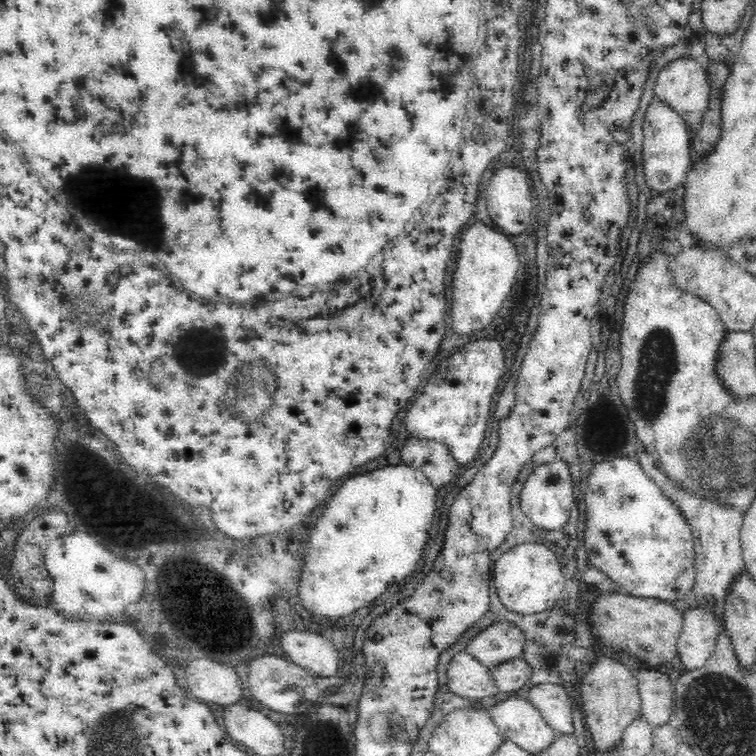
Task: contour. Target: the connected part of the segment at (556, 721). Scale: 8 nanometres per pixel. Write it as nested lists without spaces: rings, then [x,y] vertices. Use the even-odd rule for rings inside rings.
[[[542,683],[528,688],[526,698],[542,713],[544,720],[558,734],[573,732],[572,714],[570,714],[570,696],[564,686],[554,683]]]

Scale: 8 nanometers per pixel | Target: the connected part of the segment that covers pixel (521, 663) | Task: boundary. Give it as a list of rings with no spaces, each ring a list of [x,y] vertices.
[[[523,656],[512,657],[491,668],[499,692],[506,695],[522,688],[532,676],[532,672],[533,668]]]

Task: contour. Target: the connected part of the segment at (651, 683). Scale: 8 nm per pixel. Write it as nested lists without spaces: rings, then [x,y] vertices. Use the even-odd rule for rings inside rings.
[[[642,669],[634,672],[634,676],[638,681],[645,722],[652,728],[674,723],[673,685],[668,675],[657,669]]]

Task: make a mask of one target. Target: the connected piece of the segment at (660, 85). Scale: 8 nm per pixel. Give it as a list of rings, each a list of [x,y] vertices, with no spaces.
[[[678,58],[660,70],[654,85],[653,98],[663,102],[680,117],[692,134],[701,127],[703,114],[706,112],[709,99],[709,83],[705,67],[691,58]]]

